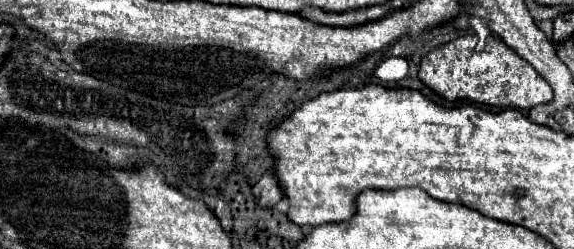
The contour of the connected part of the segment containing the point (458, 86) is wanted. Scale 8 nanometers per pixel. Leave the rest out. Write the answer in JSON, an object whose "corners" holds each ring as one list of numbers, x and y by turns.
{"corners":[[489,35,483,51,477,51,477,37,453,39,427,53,419,65,419,79,447,101,469,99,483,105,531,109,553,99,551,85,497,35]]}

